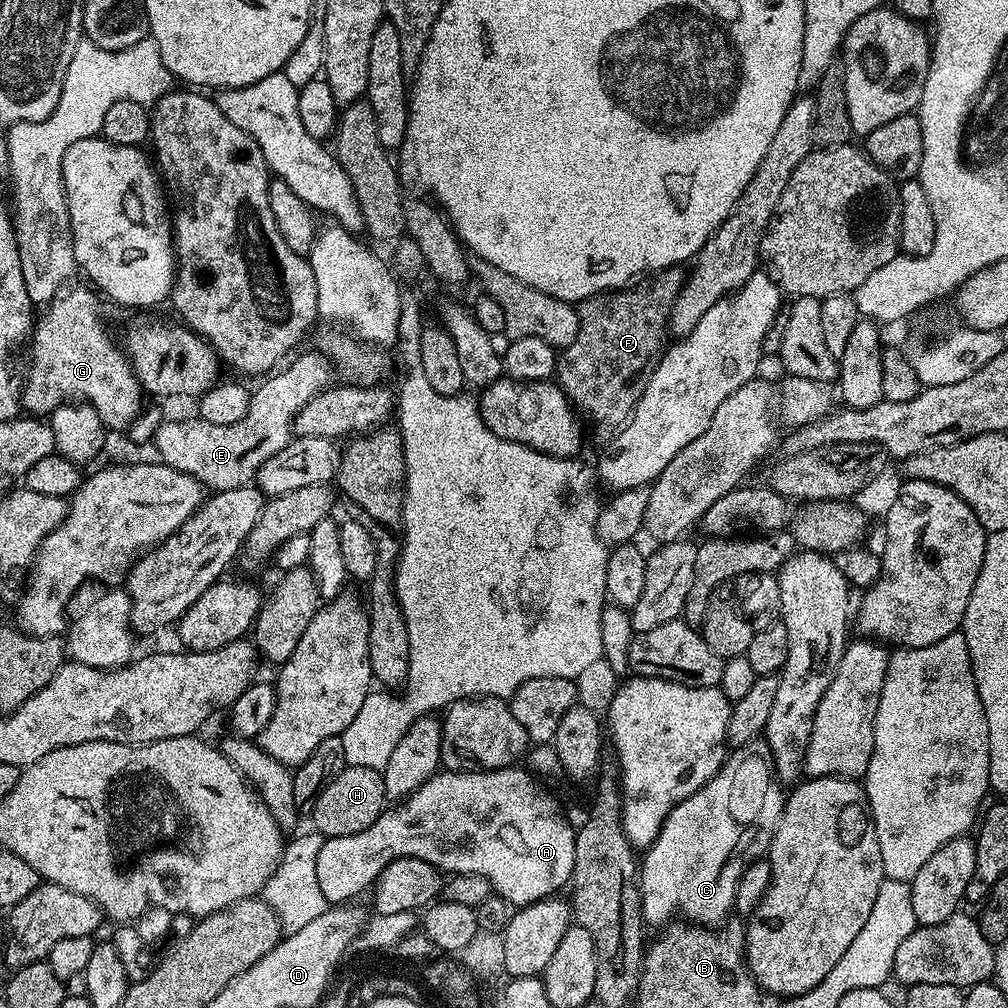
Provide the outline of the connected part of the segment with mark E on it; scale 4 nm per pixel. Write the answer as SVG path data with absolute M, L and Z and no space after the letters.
M323 351L303 352L289 368L281 367L259 381L260 389L257 387L253 391L246 418L242 418L242 422L234 422L234 426L213 426L199 418L165 419L157 426L154 437L156 452L160 455L157 457L163 463L174 466L174 470L190 474L212 492L252 484L259 477L262 462L266 462L266 458L274 458L278 450L294 439L292 424L302 406L333 383L334 369L327 355Z

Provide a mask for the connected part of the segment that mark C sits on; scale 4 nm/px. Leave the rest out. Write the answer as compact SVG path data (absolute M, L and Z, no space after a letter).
M756 746L735 749L735 751L725 759L724 765L717 770L716 776L710 778L710 782L706 782L698 791L690 794L690 798L686 798L680 804L673 806L670 814L664 820L664 824L660 827L658 838L654 838L654 842L649 848L643 849L642 859L638 864L638 887L640 890L640 911L645 925L652 926L652 924L660 924L659 926L667 926L677 918L681 921L699 924L713 930L719 929L721 926L727 924L733 915L732 907L736 904L736 891L740 888L740 879L743 878L744 871L746 871L759 856L761 859L761 857L767 853L768 847L772 845L776 827L780 821L781 814L784 812L785 799L785 789L776 778L776 771L774 770L767 751L760 749L759 752Z

